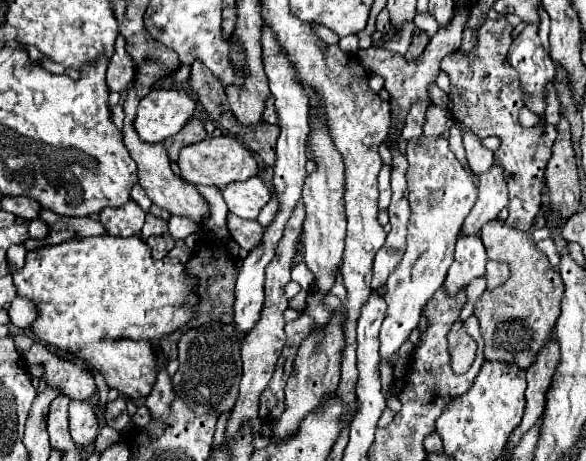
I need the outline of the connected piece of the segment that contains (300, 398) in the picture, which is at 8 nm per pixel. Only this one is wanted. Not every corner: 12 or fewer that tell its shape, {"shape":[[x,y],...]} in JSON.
{"shape":[[343,306],[311,332],[285,386],[285,412],[273,442],[299,422],[341,378]]}

